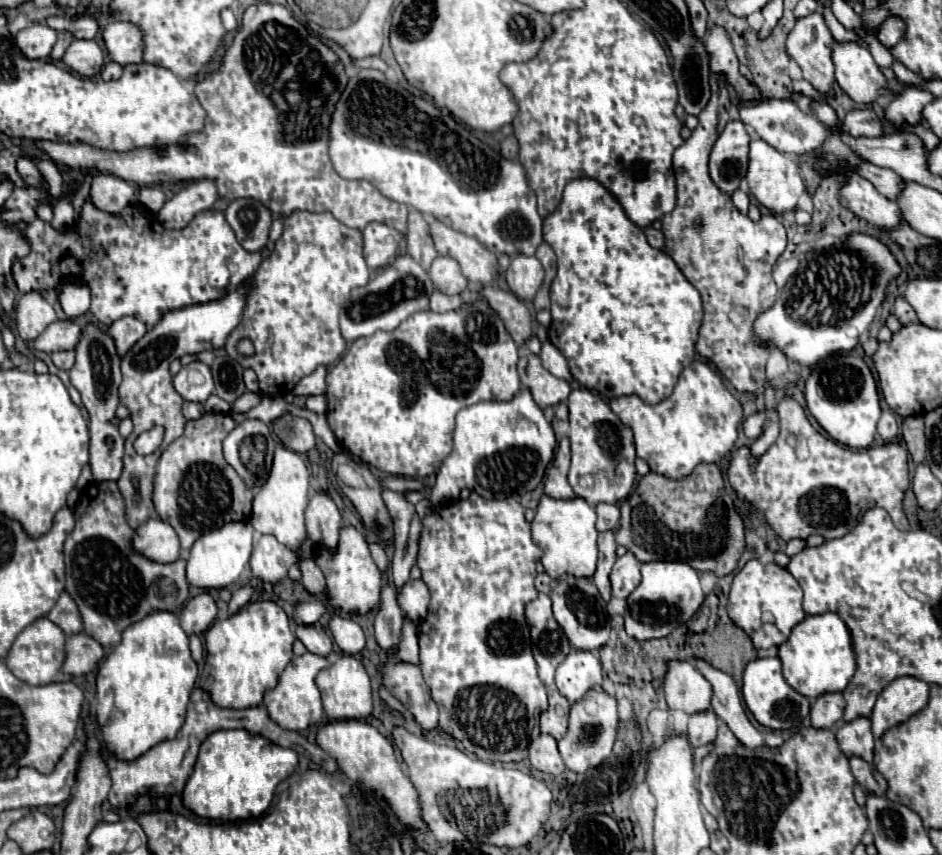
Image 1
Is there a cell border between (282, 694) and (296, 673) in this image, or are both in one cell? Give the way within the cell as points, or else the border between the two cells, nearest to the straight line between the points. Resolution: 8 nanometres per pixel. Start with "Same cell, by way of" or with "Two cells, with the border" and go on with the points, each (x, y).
Same cell, by way of (280, 692)

